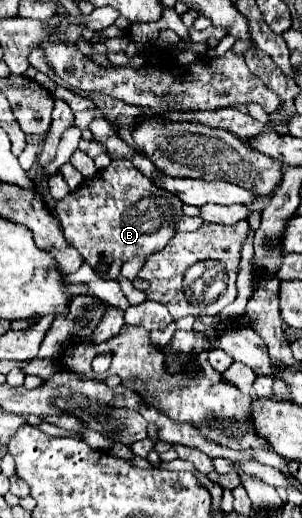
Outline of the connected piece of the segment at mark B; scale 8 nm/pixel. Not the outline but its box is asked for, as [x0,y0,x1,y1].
[55,159,183,267]

